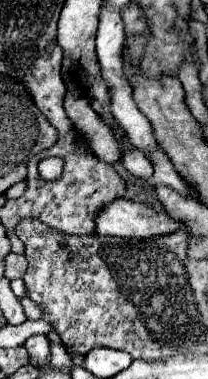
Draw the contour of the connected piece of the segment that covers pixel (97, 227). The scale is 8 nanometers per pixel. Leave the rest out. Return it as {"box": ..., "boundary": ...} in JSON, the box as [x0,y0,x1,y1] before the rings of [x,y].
{"box":[94,199,182,239],"boundary":[[[114,199],[110,205],[104,205],[94,219],[94,231],[100,235],[114,235],[114,237],[128,237],[128,239],[148,239],[156,235],[168,235],[178,231],[182,225],[168,217],[168,213],[156,213],[154,209],[146,207],[144,203],[128,201],[128,199]]]}

